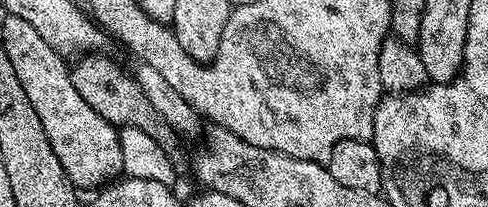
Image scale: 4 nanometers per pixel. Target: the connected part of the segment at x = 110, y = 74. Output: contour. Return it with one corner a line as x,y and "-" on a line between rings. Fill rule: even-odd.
104,52
86,53
72,62
69,71
71,83
75,83
75,91
79,91
82,106
95,111
98,117
107,119
112,125
145,131
165,153
176,154
179,135
169,126
167,119
163,119
163,115
155,111
155,106
147,100
147,95
143,95
136,76
130,70
128,73
119,62
105,56

